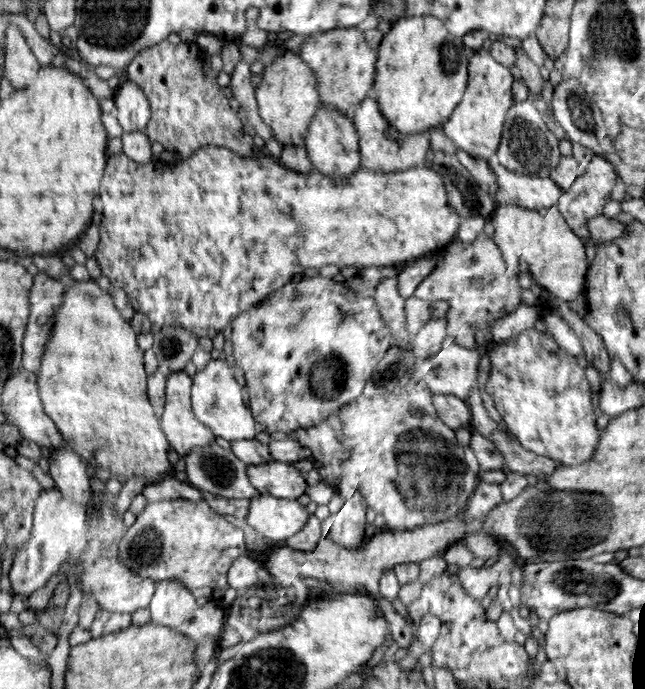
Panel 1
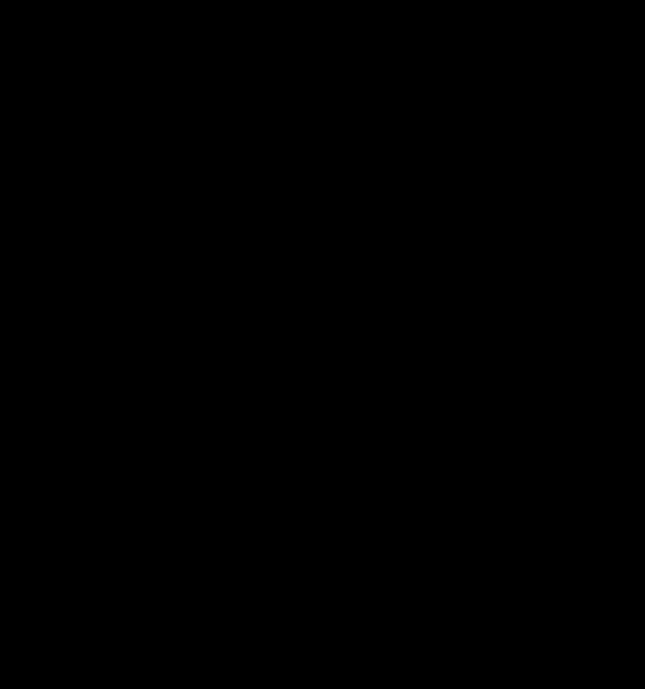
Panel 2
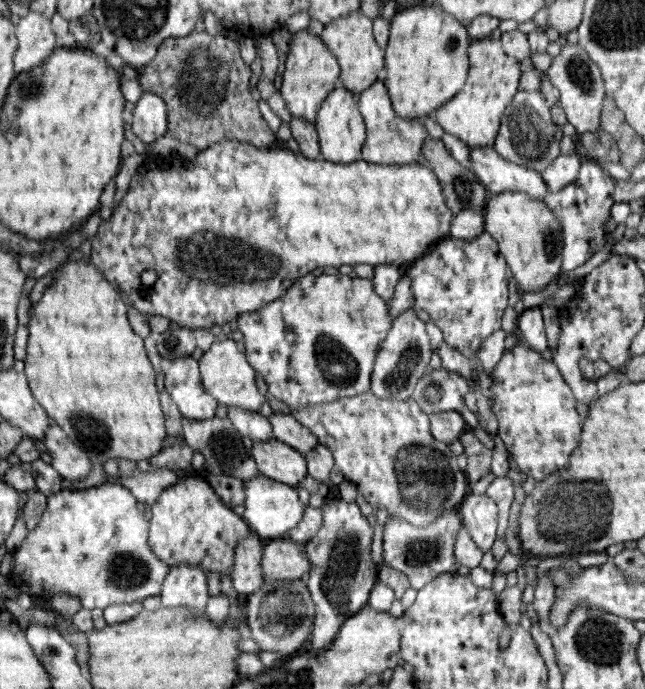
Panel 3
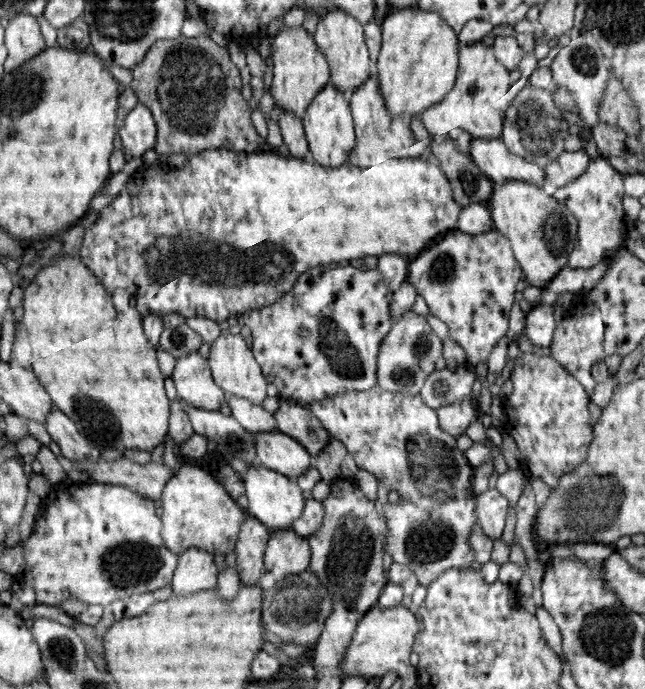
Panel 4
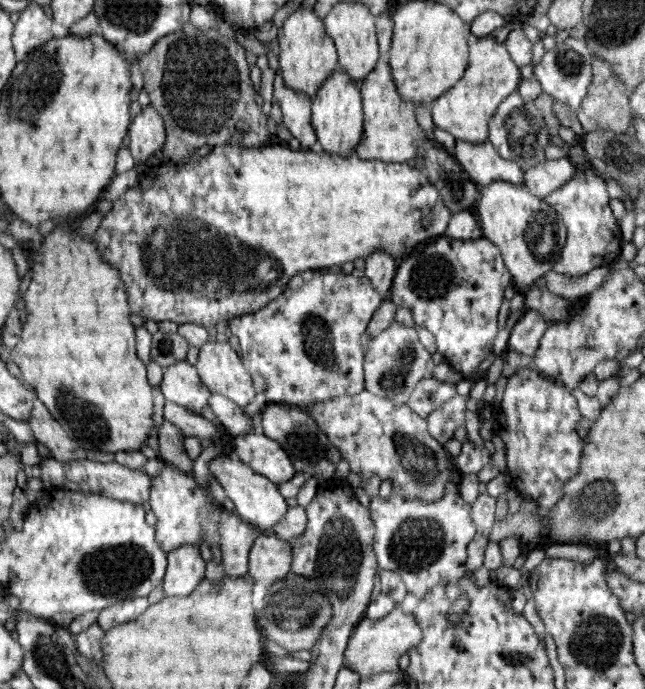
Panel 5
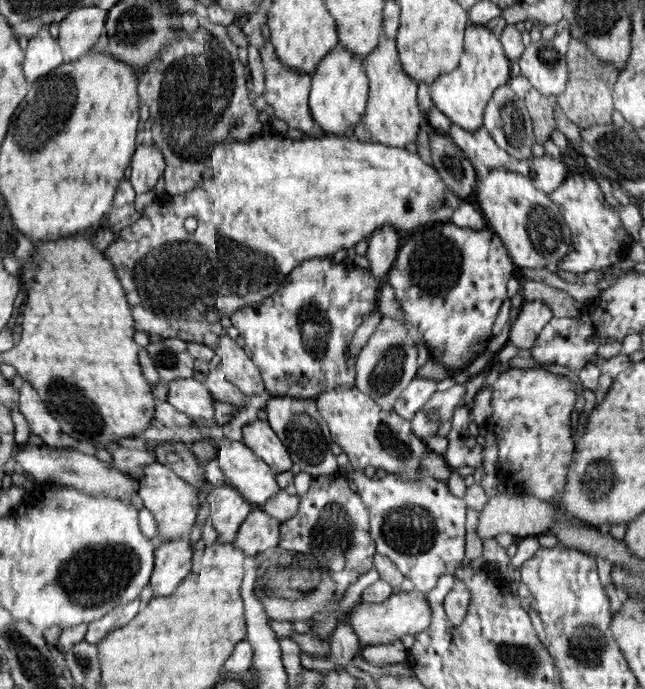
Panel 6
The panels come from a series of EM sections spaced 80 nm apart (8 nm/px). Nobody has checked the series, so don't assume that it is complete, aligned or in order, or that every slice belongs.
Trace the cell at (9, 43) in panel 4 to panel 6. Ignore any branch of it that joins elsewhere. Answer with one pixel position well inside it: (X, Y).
(42, 54)

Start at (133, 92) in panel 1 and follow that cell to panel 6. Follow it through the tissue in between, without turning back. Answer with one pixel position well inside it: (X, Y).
(147, 166)

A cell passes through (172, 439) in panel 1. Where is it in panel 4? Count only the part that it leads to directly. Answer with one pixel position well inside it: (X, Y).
(192, 375)

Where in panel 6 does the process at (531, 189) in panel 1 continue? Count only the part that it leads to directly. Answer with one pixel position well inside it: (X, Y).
(481, 147)

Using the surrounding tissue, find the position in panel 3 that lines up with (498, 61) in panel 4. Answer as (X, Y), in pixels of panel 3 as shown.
(508, 55)

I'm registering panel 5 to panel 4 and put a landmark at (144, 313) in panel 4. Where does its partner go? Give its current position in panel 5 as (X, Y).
(134, 319)

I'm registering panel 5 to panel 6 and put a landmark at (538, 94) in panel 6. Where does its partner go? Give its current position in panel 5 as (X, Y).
(548, 99)

